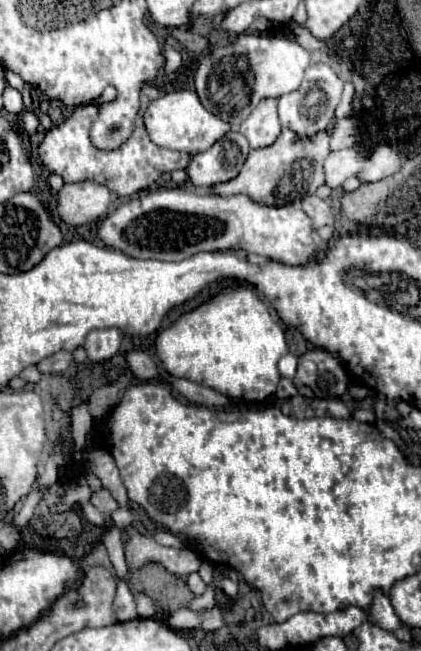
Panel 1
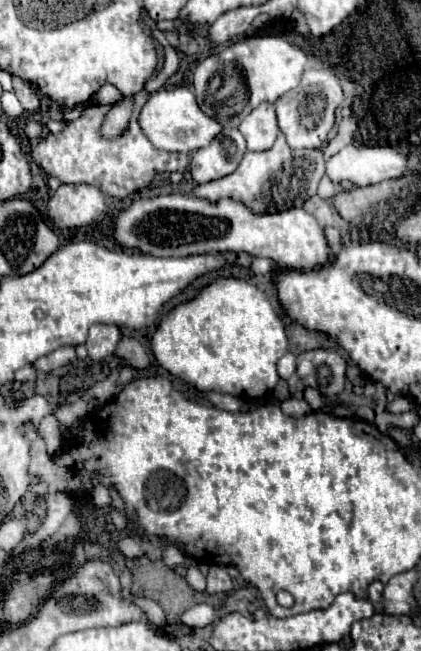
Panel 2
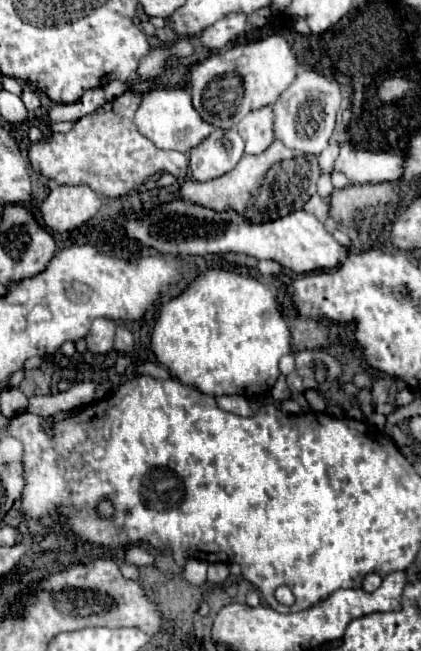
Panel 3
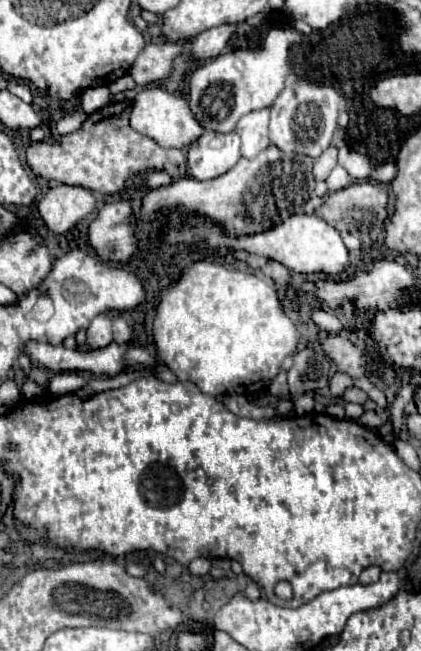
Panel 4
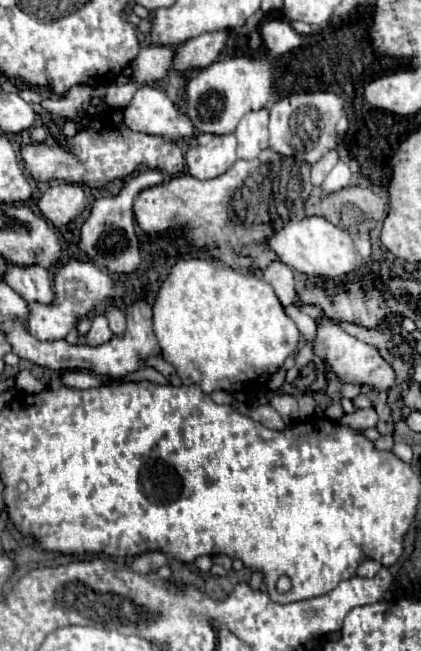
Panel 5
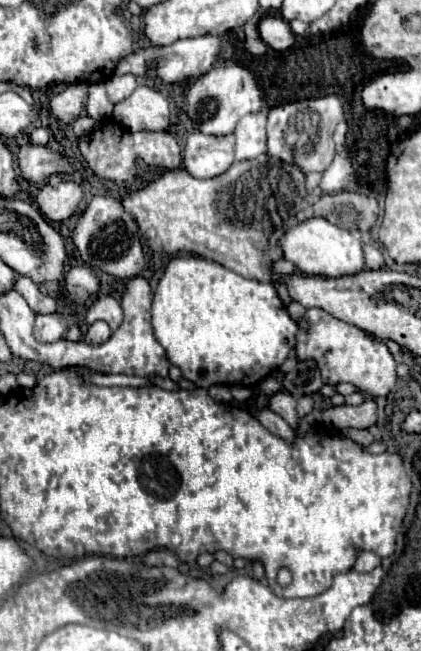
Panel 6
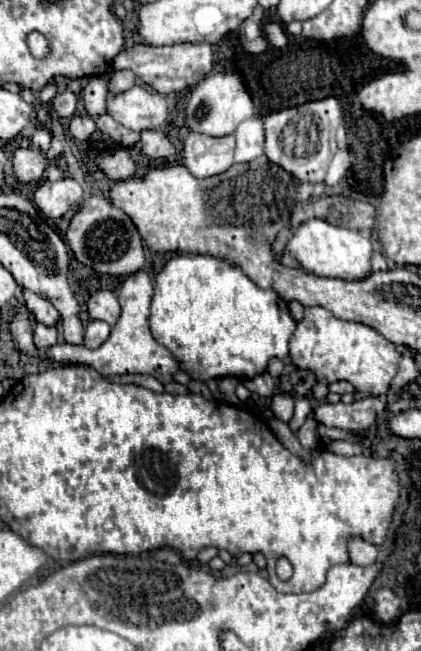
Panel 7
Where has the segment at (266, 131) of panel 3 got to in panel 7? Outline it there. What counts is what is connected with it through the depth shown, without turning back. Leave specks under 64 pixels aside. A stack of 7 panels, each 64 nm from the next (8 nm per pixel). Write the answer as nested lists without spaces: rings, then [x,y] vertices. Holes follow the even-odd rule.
[[[252,116],[244,120],[236,132],[236,162],[252,162],[264,152],[264,120],[260,116]]]

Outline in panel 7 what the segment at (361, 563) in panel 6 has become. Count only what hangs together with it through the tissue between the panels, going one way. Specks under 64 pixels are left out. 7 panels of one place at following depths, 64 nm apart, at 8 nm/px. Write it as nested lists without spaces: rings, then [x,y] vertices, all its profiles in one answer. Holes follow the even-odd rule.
[[[352,538],[348,550],[350,550],[350,562],[356,566],[370,566],[376,562],[378,556],[378,548],[368,542],[362,542],[360,538]]]

